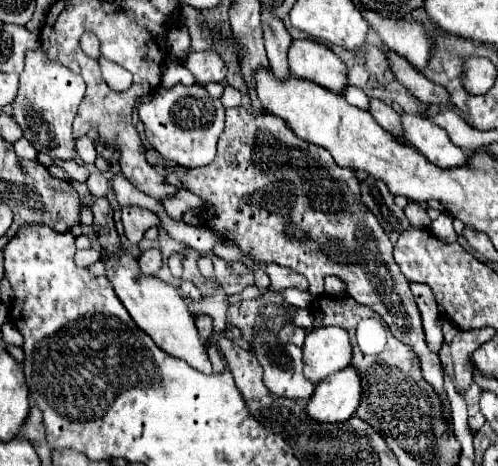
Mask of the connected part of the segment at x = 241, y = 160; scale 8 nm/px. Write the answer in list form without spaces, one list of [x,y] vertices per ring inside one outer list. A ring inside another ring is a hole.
[[[236,106],[226,110],[226,126],[218,140],[216,158],[208,166],[190,170],[176,166],[174,172],[190,192],[198,194],[206,202],[206,208],[212,214],[208,226],[216,232],[224,232],[224,238],[238,244],[244,254],[302,274],[312,292],[322,290],[326,276],[340,278],[346,284],[350,298],[354,298],[358,304],[370,306],[376,314],[380,314],[390,332],[420,356],[422,374],[438,390],[446,408],[446,418],[450,418],[450,402],[444,394],[440,358],[428,350],[422,338],[420,314],[410,292],[410,284],[394,262],[388,234],[382,230],[376,216],[366,206],[360,206],[360,180],[352,168],[338,166],[328,150],[294,136],[282,118],[272,114],[252,114],[244,106]]]

